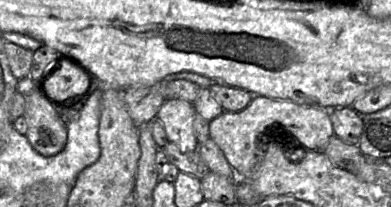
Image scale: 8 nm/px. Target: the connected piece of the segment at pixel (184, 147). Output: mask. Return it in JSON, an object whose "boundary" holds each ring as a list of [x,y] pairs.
{"boundary":[[[170,99],[161,105],[155,119],[164,127],[169,141],[180,151],[189,153],[198,150],[193,129],[195,115],[193,103],[182,99]]]}

